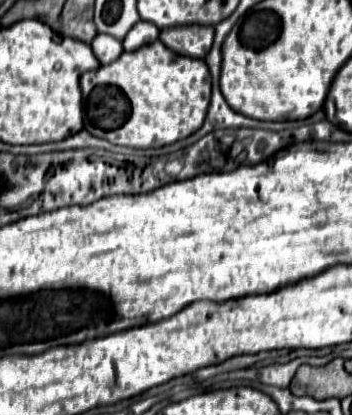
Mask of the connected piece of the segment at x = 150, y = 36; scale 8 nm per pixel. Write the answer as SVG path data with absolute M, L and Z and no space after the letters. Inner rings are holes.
M139 20L123 38L123 48L125 52L133 52L133 48L141 48L141 44L151 44L153 40L157 40L157 36L159 30L153 24Z

